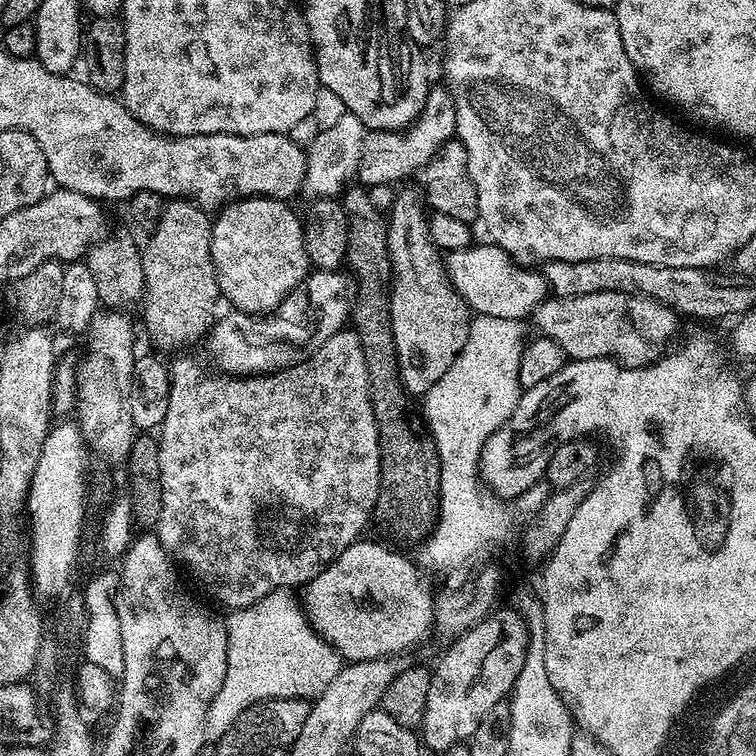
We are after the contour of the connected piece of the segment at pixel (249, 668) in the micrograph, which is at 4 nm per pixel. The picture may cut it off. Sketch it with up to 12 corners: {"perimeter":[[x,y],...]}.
{"perimeter":[[295,591],[229,611],[213,741],[242,710],[315,698],[342,657]]}

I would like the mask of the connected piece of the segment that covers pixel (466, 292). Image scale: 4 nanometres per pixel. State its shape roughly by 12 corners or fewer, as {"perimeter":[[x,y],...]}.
{"perimeter":[[494,242],[449,251],[473,313],[523,321],[550,289]]}

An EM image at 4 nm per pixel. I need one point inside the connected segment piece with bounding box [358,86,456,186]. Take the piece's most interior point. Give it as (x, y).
(387, 157)

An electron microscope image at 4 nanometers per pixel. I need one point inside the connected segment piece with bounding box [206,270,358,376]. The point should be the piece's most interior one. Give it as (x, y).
(241, 343)

